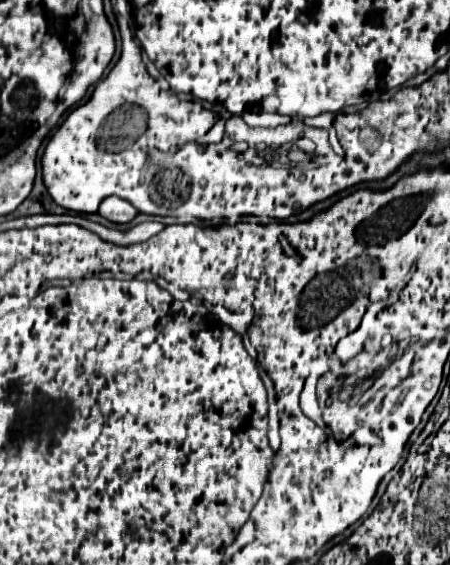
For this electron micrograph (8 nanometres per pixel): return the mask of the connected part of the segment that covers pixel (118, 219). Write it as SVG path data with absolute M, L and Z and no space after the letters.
M107 197L99 207L99 215L105 217L107 221L111 221L111 223L123 225L123 223L133 221L137 211L135 211L135 207L131 207L131 203L123 201L119 197Z

